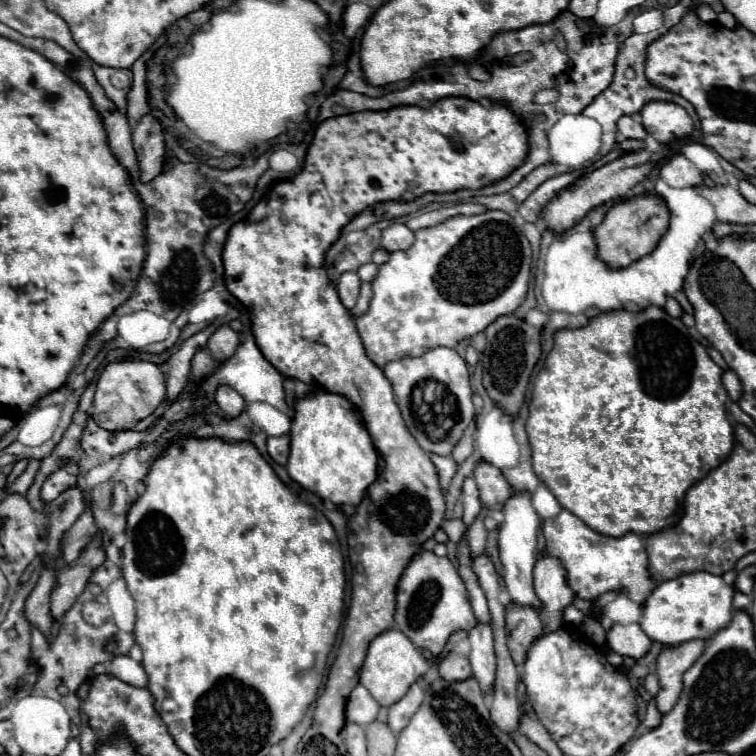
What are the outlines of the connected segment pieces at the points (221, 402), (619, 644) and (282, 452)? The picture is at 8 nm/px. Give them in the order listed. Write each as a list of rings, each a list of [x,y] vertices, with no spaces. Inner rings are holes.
[[[219,387],[215,401],[221,407],[221,411],[231,419],[239,417],[245,411],[245,399],[231,387]]]
[[[615,623],[611,627],[611,631],[607,633],[607,643],[615,653],[627,655],[633,659],[645,657],[651,649],[649,637],[645,637],[645,633],[641,633],[641,627],[637,623],[629,623],[629,625]]]
[[[281,435],[281,437],[269,437],[267,439],[267,453],[271,455],[271,459],[279,465],[287,463],[289,457],[289,435]]]

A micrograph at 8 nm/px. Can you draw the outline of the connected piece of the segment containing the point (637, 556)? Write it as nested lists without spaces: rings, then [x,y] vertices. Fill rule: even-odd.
[[[561,511],[557,517],[543,521],[543,537],[549,557],[557,557],[567,571],[567,583],[579,599],[595,601],[607,591],[625,591],[635,603],[643,603],[655,589],[655,581],[647,571],[647,553],[643,541],[635,533],[623,537],[605,537],[587,527],[579,517]]]

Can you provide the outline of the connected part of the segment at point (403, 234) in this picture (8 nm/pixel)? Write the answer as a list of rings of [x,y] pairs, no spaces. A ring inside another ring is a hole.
[[[393,223],[383,231],[383,239],[381,239],[383,249],[387,249],[389,253],[393,251],[403,251],[409,249],[413,245],[413,231],[403,225],[403,223]]]

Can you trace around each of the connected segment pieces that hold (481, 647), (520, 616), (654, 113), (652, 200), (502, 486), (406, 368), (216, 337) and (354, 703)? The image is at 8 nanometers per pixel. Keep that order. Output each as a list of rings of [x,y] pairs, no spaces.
[[[479,623],[475,629],[469,631],[469,641],[471,641],[469,663],[473,669],[473,677],[477,677],[477,683],[481,685],[485,697],[491,697],[495,685],[495,667],[497,667],[491,625]]]
[[[511,605],[511,611],[507,609],[505,633],[507,633],[507,647],[509,647],[513,661],[525,663],[529,645],[533,645],[537,637],[543,637],[545,629],[543,629],[537,609]]]
[[[651,101],[641,109],[645,131],[663,145],[679,145],[693,133],[687,111],[675,103]]]
[[[637,195],[619,201],[607,211],[605,219],[593,229],[597,241],[597,257],[611,269],[629,267],[633,261],[641,259],[643,255],[655,249],[659,239],[665,235],[667,225],[669,225],[669,211],[659,197]]]
[[[483,461],[477,465],[473,473],[473,479],[475,477],[477,477],[477,487],[479,487],[483,505],[491,511],[501,511],[501,505],[505,505],[505,501],[513,495],[513,489],[503,477],[503,473]]]
[[[437,347],[421,357],[391,361],[383,367],[383,373],[393,385],[393,393],[405,425],[419,443],[419,447],[425,453],[451,455],[463,431],[475,417],[467,363],[457,355],[455,349]]]
[[[223,325],[209,337],[207,349],[215,361],[223,363],[229,357],[233,357],[233,349],[237,349],[237,345],[239,345],[239,335],[229,325]]]
[[[357,685],[347,699],[347,711],[345,711],[347,721],[365,727],[377,719],[377,713],[379,703],[371,697],[371,693],[363,685]]]

